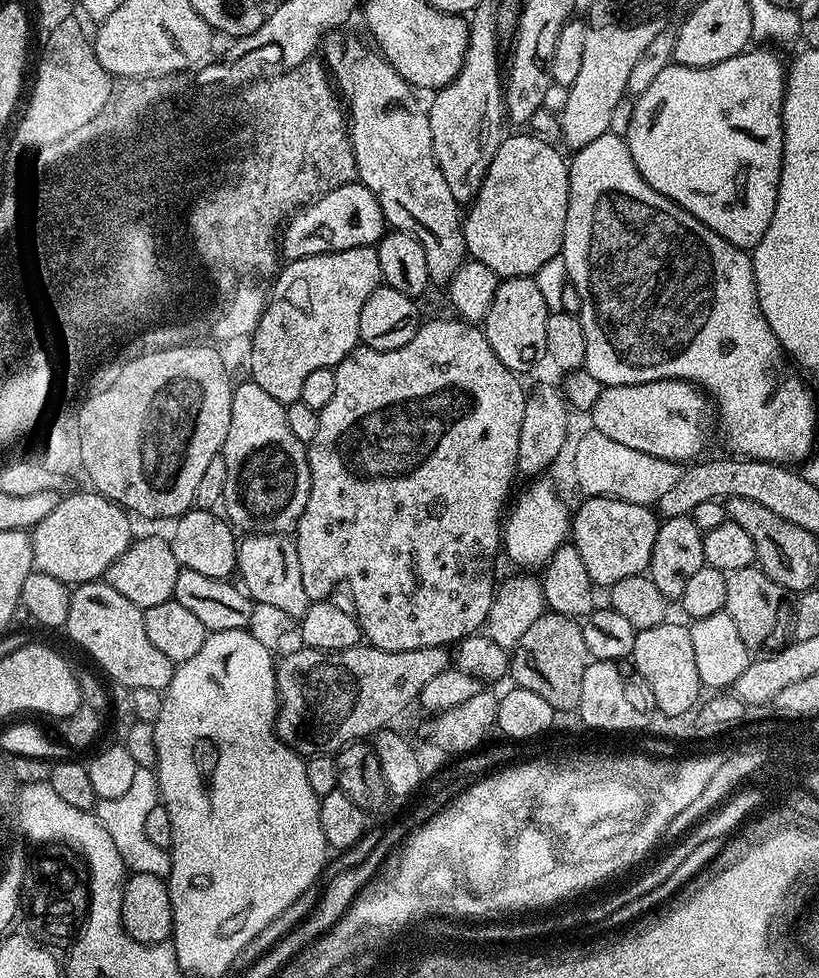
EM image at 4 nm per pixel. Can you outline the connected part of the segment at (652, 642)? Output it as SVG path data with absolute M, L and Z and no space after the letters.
M672 623L639 629L634 638L630 660L636 663L633 664L634 670L644 679L646 686L650 686L657 713L687 717L701 703L702 685L698 678L698 666L694 662L694 646L690 642L688 628Z

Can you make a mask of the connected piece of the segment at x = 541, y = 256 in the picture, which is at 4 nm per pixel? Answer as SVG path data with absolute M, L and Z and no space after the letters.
M505 135L501 144L498 146L497 153L494 154L493 160L489 164L488 174L484 179L484 183L477 193L473 207L467 209L466 215L462 220L464 229L464 247L467 255L473 260L480 260L486 266L490 266L490 270L496 272L497 277L507 278L509 276L532 276L546 262L550 262L550 258L561 255L564 246L564 231L566 230L566 210L568 209L568 164L566 160L560 157L560 152L556 148L551 148L544 140L539 140L536 136L510 136Z

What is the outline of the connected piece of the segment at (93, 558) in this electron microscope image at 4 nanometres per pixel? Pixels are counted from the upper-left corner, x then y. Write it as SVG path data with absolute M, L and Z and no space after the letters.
M95 490L88 492L76 492L73 496L65 495L58 502L58 506L42 522L31 529L32 537L32 563L35 571L50 574L52 578L58 578L63 584L75 586L96 582L107 573L109 566L124 553L134 539L129 513L115 504L107 496L101 496Z

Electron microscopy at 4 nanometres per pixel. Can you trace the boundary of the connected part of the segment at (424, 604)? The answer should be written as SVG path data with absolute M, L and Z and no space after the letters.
M451 319L421 323L414 338L410 338L406 346L398 346L398 350L383 352L363 346L353 348L350 355L334 369L334 398L330 398L330 402L326 402L324 409L319 412L318 434L314 434L312 443L307 445L312 489L306 510L294 529L298 566L302 566L302 586L306 589L309 601L324 602L331 597L328 595L332 587L345 580L348 592L352 595L351 607L360 621L363 639L371 647L387 652L443 648L479 633L485 627L492 600L497 594L496 555L499 557L502 552L504 499L512 488L512 479L518 476L518 434L522 434L526 388L520 385L521 377L496 357L490 342L475 323Z

